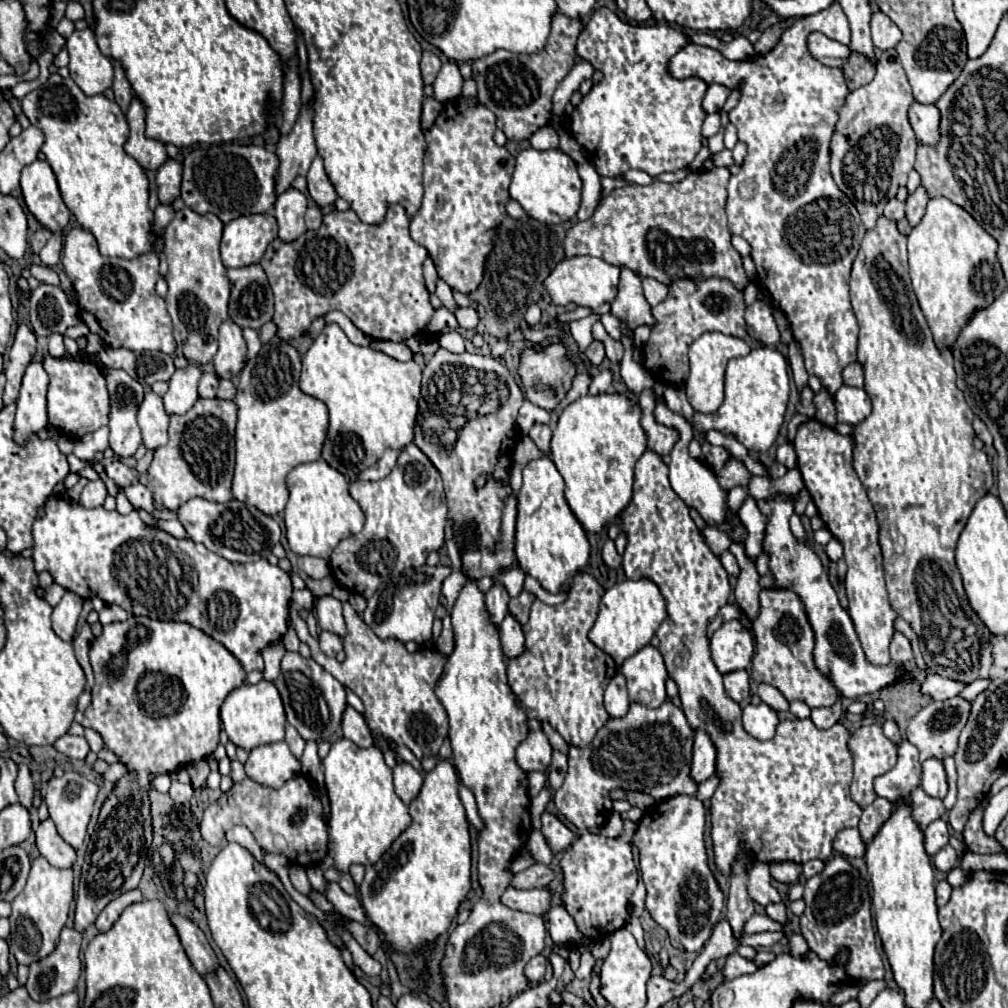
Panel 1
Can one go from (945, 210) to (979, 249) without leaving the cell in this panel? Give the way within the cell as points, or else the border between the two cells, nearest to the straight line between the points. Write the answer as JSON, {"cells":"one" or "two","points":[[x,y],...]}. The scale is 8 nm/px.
{"cells":"one","points":[[959,228]]}

